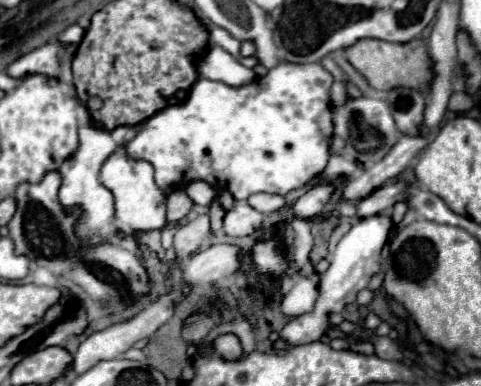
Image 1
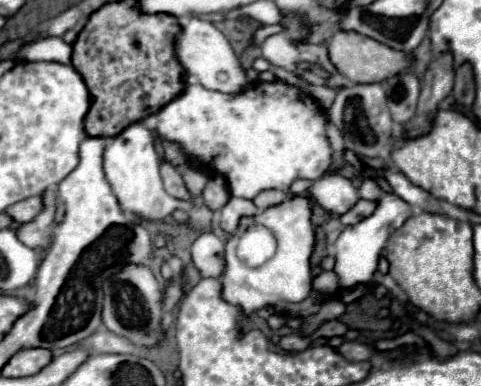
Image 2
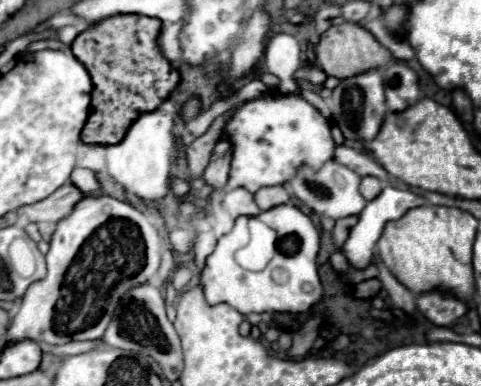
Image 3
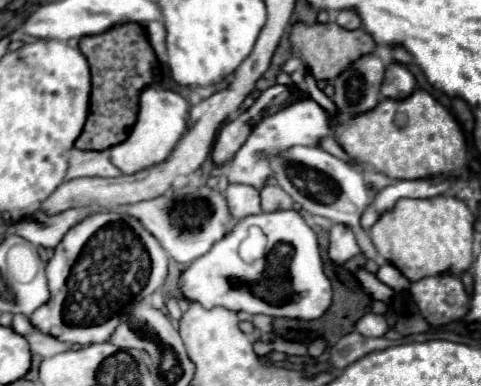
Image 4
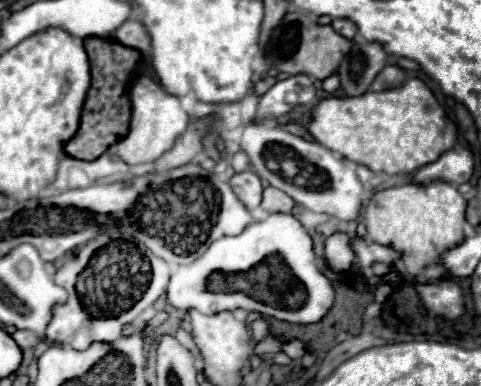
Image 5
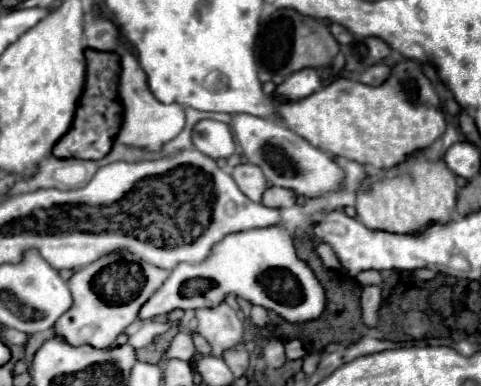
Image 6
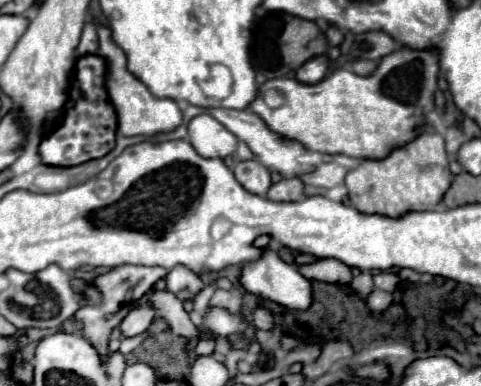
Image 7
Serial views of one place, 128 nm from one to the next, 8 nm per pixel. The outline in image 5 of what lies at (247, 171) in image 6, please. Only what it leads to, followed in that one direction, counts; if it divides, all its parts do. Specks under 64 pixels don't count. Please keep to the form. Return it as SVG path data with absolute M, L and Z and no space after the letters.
M240 172L234 174L230 186L238 200L246 206L246 210L254 210L260 206L262 200L262 184L254 172Z

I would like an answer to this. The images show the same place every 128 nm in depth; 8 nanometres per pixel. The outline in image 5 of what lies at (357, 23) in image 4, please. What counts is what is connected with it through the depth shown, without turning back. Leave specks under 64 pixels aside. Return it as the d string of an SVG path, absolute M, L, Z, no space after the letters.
M338 18L338 20L332 20L332 28L338 32L338 34L342 34L342 36L346 36L348 40L352 40L354 36L356 36L356 24L352 22L352 20L346 20L346 18Z

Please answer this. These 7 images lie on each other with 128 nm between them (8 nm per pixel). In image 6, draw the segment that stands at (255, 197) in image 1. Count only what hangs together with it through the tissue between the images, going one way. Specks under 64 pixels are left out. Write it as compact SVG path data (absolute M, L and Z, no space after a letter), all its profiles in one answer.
M270 186L262 196L262 204L268 208L290 208L296 204L296 194L288 192L286 188Z

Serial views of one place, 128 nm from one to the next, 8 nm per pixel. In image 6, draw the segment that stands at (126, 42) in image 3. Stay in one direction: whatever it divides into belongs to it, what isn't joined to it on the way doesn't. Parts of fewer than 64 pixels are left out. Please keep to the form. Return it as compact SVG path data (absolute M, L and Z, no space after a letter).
M86 50L86 86L80 98L80 106L74 116L72 128L58 140L52 154L56 158L84 158L100 160L104 158L122 126L122 104L118 98L118 80L120 80L120 56L116 52L98 52Z

